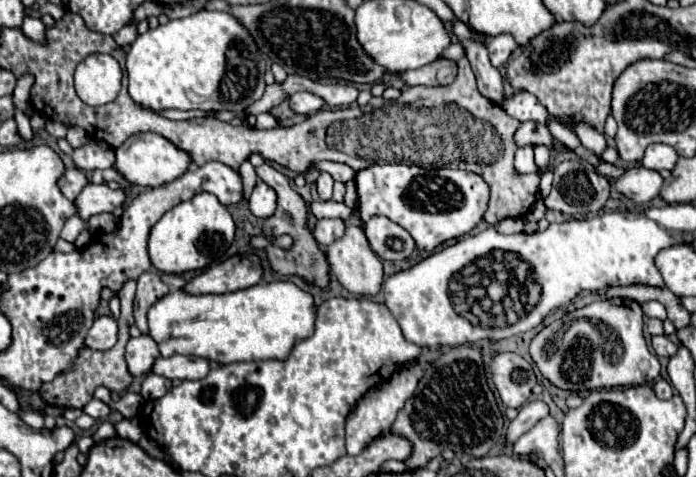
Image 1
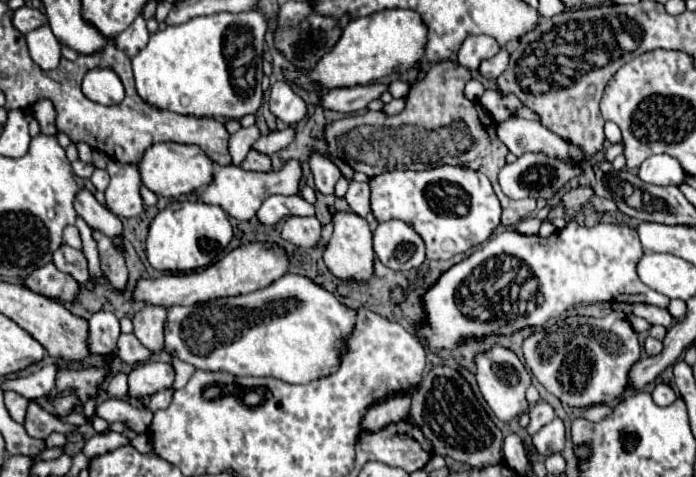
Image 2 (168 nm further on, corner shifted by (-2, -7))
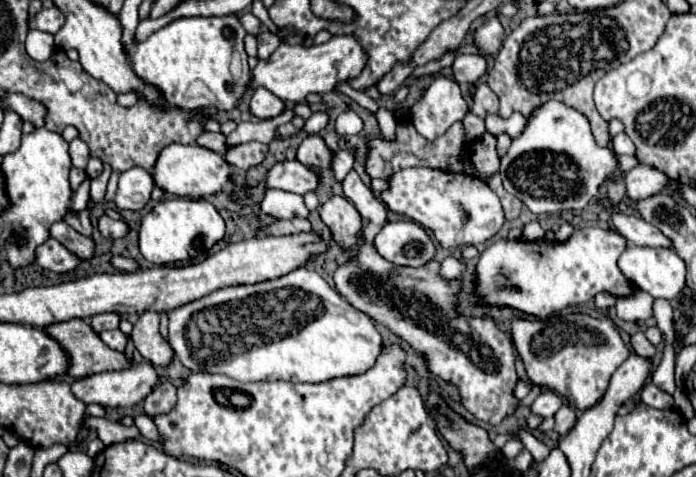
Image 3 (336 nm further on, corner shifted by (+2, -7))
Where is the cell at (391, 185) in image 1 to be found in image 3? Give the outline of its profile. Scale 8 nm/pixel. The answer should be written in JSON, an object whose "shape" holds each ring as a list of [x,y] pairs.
{"shape":[[[407,168],[393,174],[389,184],[391,188],[381,192],[385,206],[393,212],[407,214],[423,228],[431,230],[433,238],[443,248],[487,242],[501,230],[505,222],[497,194],[473,174],[455,174],[433,168]]]}

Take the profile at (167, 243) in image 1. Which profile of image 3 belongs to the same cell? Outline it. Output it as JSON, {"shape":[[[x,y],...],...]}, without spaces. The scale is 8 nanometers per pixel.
{"shape":[[[173,198],[161,200],[155,204],[151,212],[145,214],[139,230],[139,250],[145,260],[153,264],[171,264],[197,258],[211,250],[215,242],[219,242],[225,234],[225,222],[219,212],[207,200],[189,200],[189,198]]]}

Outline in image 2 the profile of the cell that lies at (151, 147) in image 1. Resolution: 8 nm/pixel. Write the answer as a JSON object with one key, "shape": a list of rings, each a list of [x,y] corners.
{"shape":[[[159,142],[149,146],[137,164],[143,186],[147,186],[157,196],[169,196],[169,198],[177,198],[207,186],[211,182],[211,168],[213,162],[205,156],[205,152],[199,146],[187,146],[175,142]]]}

